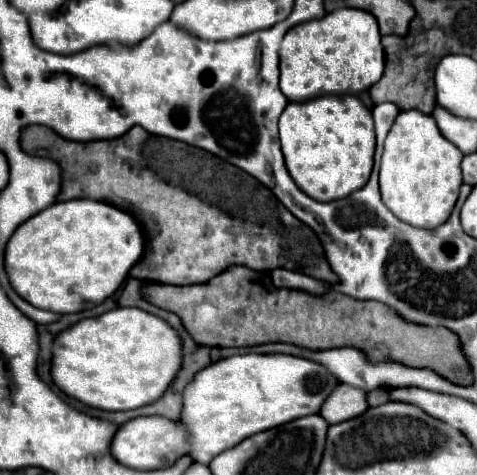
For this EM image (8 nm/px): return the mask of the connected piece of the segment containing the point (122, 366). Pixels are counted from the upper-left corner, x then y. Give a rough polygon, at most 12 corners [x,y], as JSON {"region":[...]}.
{"region":[[119,307],[53,343],[53,381],[105,411],[157,401],[183,343]]}

